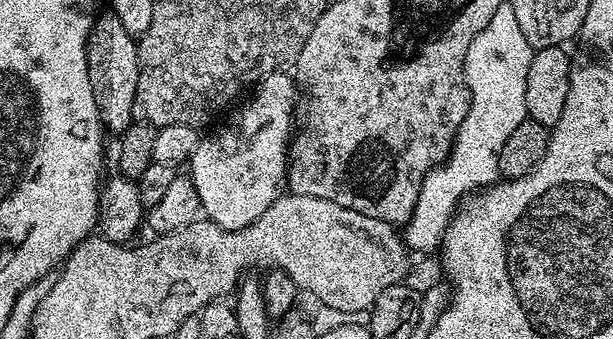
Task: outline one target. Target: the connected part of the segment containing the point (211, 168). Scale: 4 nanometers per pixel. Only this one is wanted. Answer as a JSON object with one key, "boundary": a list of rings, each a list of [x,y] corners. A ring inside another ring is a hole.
{"boundary":[[[202,137],[191,154],[189,179],[211,223],[233,232],[252,224],[279,199],[288,163],[289,152],[231,152],[231,160],[227,160],[223,144],[207,144],[207,139]]]}

